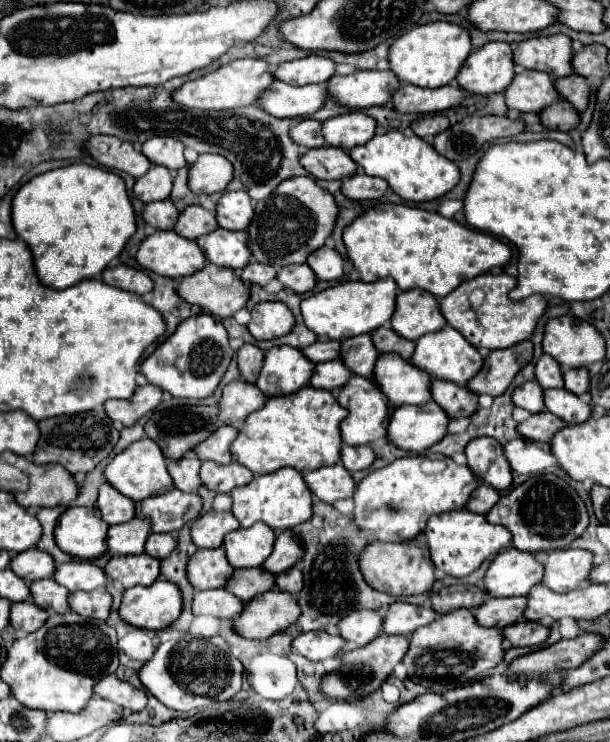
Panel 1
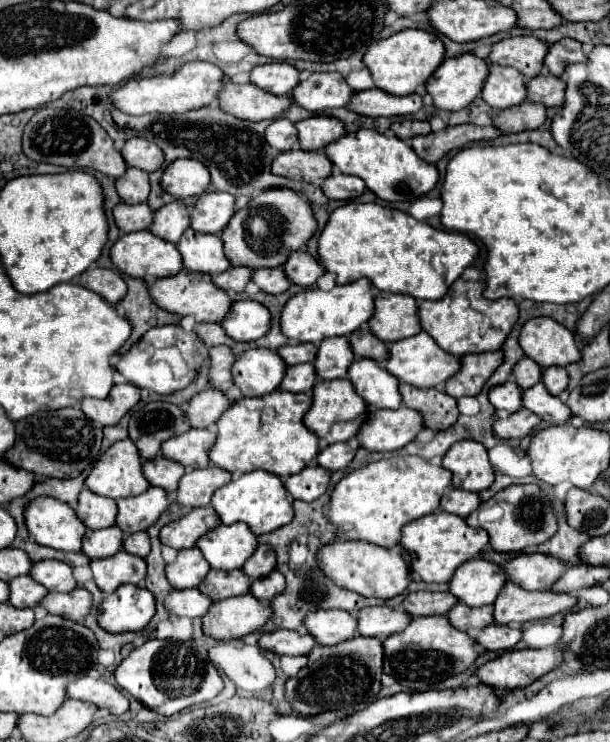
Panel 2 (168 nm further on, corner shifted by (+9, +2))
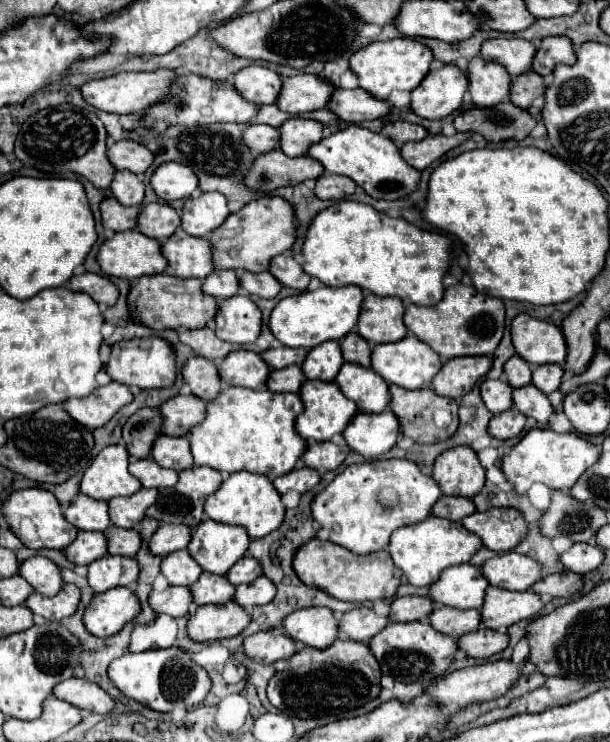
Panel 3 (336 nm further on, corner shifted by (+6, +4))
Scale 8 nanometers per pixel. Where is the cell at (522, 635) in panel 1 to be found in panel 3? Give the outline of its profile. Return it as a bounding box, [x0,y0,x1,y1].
[458,628,508,658]

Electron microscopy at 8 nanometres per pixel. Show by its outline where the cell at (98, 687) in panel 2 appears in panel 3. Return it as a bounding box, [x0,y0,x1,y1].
[52,678,114,714]

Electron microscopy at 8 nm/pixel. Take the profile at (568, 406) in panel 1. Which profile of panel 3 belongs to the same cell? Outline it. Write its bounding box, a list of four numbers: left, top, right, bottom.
[512,384,554,424]

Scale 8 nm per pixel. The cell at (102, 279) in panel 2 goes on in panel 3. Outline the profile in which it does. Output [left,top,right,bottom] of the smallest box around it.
[70,274,118,306]

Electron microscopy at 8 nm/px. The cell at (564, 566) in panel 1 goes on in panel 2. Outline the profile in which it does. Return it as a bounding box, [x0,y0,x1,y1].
[505,554,565,590]

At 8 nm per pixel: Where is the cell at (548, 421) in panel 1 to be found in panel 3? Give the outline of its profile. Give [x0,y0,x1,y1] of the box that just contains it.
[488,408,526,440]

